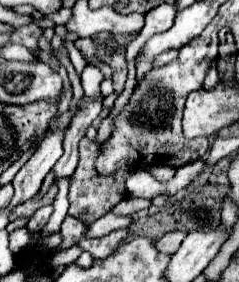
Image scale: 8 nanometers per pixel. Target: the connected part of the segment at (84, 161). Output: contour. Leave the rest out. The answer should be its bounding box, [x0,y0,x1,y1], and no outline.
[69,138,129,224]

